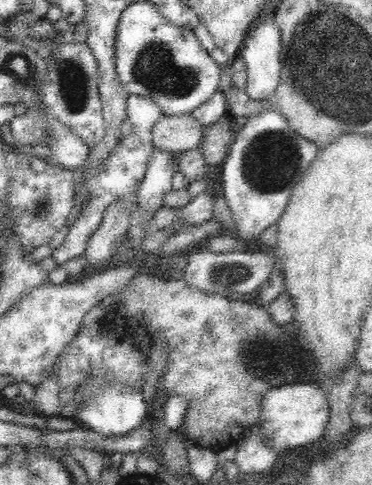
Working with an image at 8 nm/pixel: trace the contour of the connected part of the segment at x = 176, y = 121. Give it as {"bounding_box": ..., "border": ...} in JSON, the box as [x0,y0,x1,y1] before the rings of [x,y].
{"bounding_box":[152,113,205,155],"border":[[[161,113],[153,125],[152,141],[158,151],[178,155],[201,144],[205,127],[191,113]]]}

